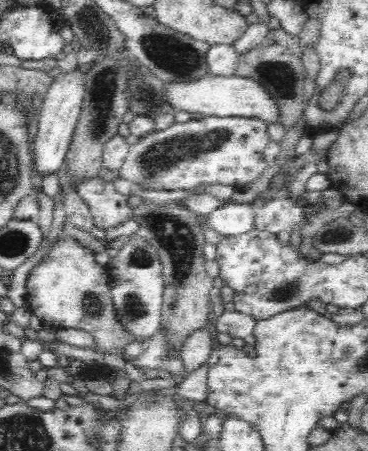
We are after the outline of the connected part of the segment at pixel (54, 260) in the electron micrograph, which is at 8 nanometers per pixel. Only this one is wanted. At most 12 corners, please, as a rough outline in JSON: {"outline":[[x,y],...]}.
{"outline":[[73,237],[27,278],[46,326],[93,336],[95,352],[131,361],[109,289],[111,267]]}

